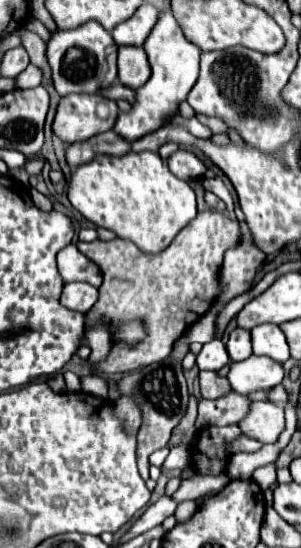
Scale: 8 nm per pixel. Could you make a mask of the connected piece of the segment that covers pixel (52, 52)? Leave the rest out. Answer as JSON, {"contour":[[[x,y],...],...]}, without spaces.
{"contour":[[[89,21],[77,29],[57,31],[47,43],[47,57],[53,73],[53,87],[59,95],[97,93],[117,79],[117,45],[95,21]]]}

